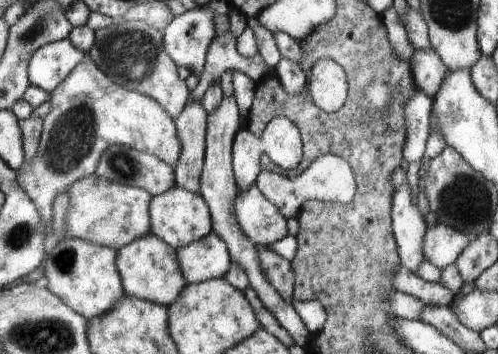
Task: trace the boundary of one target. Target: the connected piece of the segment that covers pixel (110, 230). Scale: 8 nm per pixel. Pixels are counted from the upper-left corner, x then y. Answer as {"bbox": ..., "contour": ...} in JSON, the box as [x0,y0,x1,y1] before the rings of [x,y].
{"bbox":[65,174,153,250],"contour":[[[94,174],[75,181],[67,189],[66,195],[69,210],[65,235],[68,238],[78,238],[117,250],[149,234],[148,208],[153,197],[146,190],[120,185]]]}

